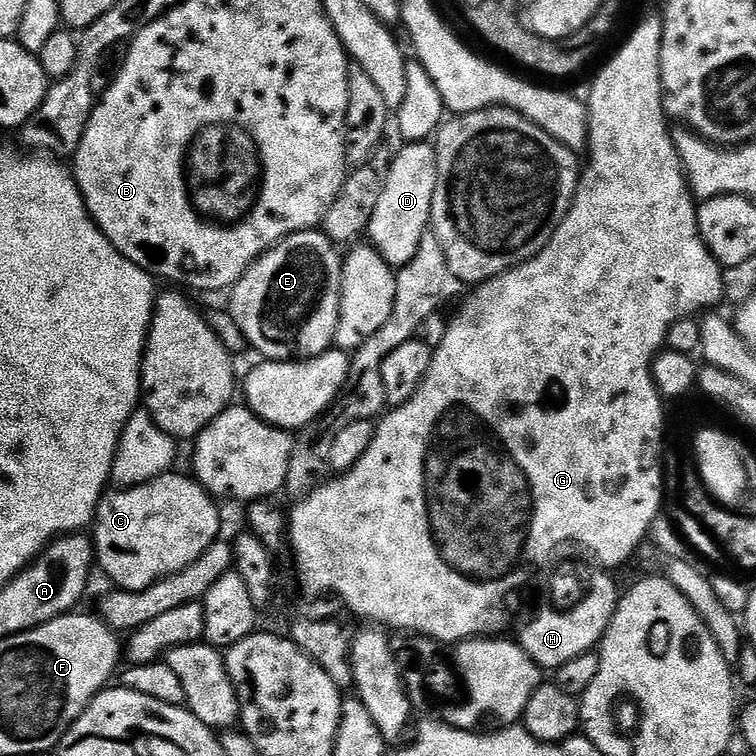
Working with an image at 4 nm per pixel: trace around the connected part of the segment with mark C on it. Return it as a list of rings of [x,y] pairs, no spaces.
[[[169,470],[145,484],[105,491],[94,521],[94,560],[99,571],[101,568],[116,583],[113,585],[117,589],[126,592],[146,590],[170,573],[186,570],[186,566],[193,564],[210,545],[217,543],[219,536],[216,535],[220,532],[217,501],[201,486],[199,480],[188,476],[179,476],[176,470]]]

